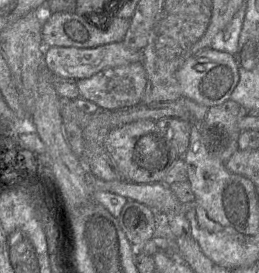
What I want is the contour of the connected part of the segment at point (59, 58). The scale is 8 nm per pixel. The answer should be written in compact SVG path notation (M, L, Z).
M123 43L95 48L49 47L44 58L54 76L75 81L89 78L106 68L143 63L142 51L132 50Z

